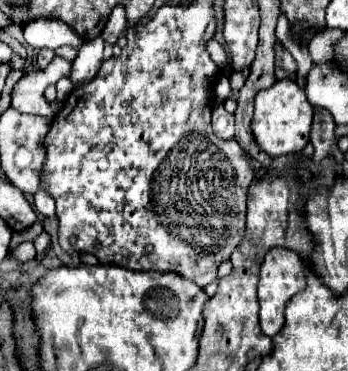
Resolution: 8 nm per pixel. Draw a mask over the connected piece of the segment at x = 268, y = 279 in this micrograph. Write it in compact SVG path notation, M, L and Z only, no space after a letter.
M274 248L268 250L268 254L264 256L264 262L260 266L260 274L258 274L258 304L260 304L260 326L262 332L268 336L276 336L282 326L284 326L284 308L286 302L302 292L306 286L306 278L304 278L304 262L302 258L288 250L288 248Z

